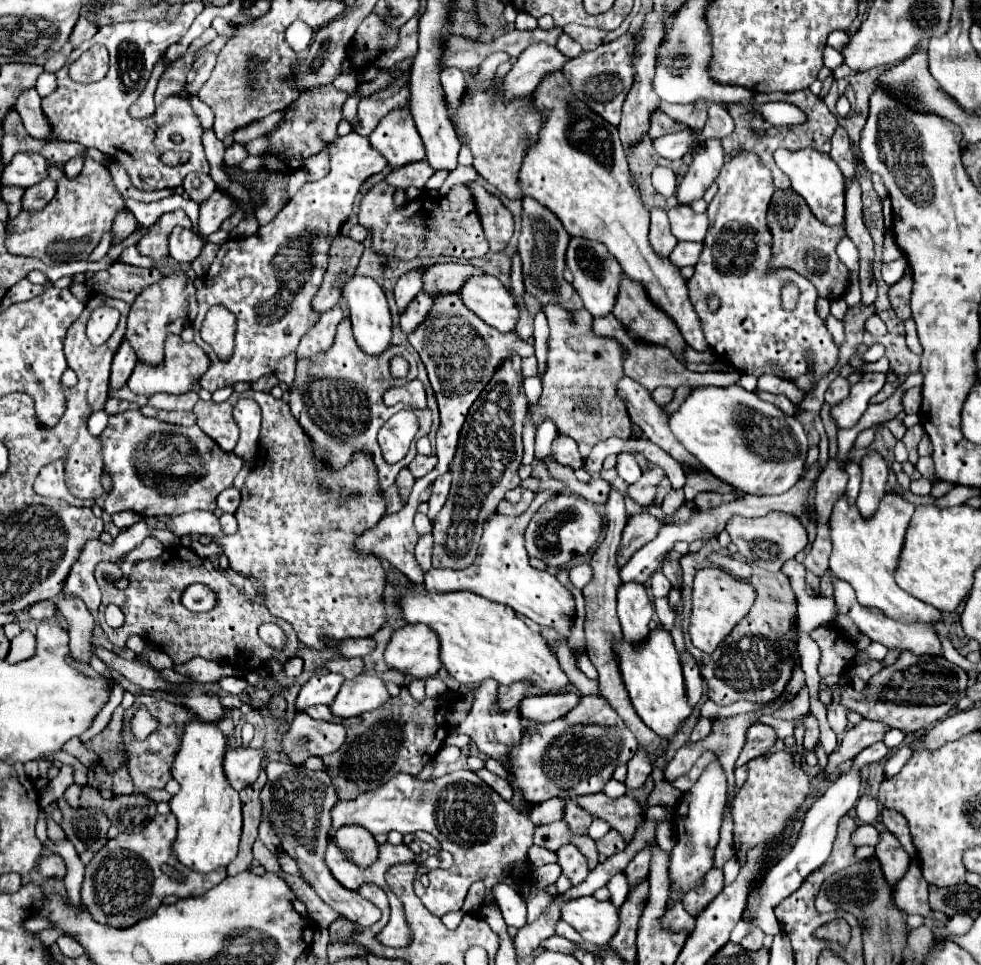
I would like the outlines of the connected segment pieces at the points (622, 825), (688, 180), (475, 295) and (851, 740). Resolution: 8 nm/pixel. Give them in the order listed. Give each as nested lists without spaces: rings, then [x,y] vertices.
[[[594,793],[586,797],[576,797],[576,803],[594,817],[608,821],[612,829],[622,833],[622,839],[626,843],[632,841],[634,831],[644,821],[644,807],[638,803],[638,799],[630,795],[624,795],[620,799],[610,799],[604,793]]]
[[[706,139],[692,153],[692,163],[688,165],[686,175],[682,177],[676,199],[680,205],[692,205],[696,199],[702,199],[708,187],[716,181],[718,169],[724,165],[724,149],[720,139]]]
[[[494,275],[470,277],[460,291],[462,301],[482,321],[496,327],[500,333],[514,331],[520,319],[520,307],[514,295]]]
[[[862,719],[854,729],[844,731],[842,743],[840,743],[838,749],[830,755],[826,771],[828,771],[828,773],[836,771],[836,767],[838,767],[842,761],[856,757],[862,749],[866,749],[866,747],[882,741],[886,731],[890,731],[890,725],[882,725],[882,721]]]

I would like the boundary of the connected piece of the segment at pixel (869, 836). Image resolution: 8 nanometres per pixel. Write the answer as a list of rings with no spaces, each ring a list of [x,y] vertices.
[[[860,825],[854,835],[852,835],[852,841],[856,847],[860,845],[878,845],[880,841],[880,831],[874,827],[874,825]]]

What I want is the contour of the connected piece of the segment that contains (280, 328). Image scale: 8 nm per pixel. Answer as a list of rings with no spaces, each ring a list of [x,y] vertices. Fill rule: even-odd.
[[[354,131],[346,137],[336,137],[326,147],[330,153],[330,173],[316,183],[304,185],[300,193],[282,207],[276,219],[260,227],[256,235],[246,239],[228,239],[220,245],[220,251],[206,273],[204,287],[196,293],[198,317],[192,325],[194,343],[212,359],[210,369],[200,379],[200,385],[210,393],[240,381],[252,383],[274,371],[278,361],[298,347],[300,337],[320,317],[312,311],[310,301],[320,289],[322,277],[328,269],[330,245],[326,245],[326,241],[340,235],[340,227],[352,215],[352,203],[362,183],[386,167],[386,159],[370,147],[368,137]],[[212,305],[224,305],[236,315],[236,345],[232,357],[226,361],[218,359],[218,355],[212,353],[212,347],[204,343],[198,333],[204,313]],[[286,329],[292,329],[291,334],[284,335]]]

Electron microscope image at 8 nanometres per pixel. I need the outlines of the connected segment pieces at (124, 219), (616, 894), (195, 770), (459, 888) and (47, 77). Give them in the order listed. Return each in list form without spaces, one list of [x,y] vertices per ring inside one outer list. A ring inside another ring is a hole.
[[[130,211],[126,213],[118,213],[118,217],[114,219],[114,229],[112,229],[112,235],[116,237],[116,241],[112,245],[118,245],[122,243],[128,235],[132,235],[134,231],[138,229],[138,221],[134,219],[134,215]]]
[[[616,873],[616,875],[608,881],[606,887],[608,887],[610,893],[612,893],[612,903],[614,903],[614,907],[620,907],[620,905],[626,901],[628,891],[630,891],[628,881],[626,881],[626,875],[624,875],[624,873]]]
[[[194,717],[184,725],[182,743],[172,765],[172,777],[180,783],[180,791],[170,799],[170,809],[178,819],[174,853],[182,865],[200,873],[226,867],[238,853],[242,807],[238,791],[230,787],[222,769],[222,757],[228,745],[230,739],[218,729],[216,723]]]
[[[454,771],[454,773],[448,773],[438,779],[430,779],[430,781],[422,781],[414,775],[398,773],[386,785],[382,785],[374,791],[362,793],[354,801],[338,801],[332,809],[332,829],[340,829],[342,825],[362,825],[362,827],[370,829],[372,835],[390,833],[390,831],[400,831],[402,835],[426,831],[432,837],[436,837],[436,841],[440,843],[440,849],[452,853],[452,857],[454,857],[452,867],[430,871],[428,887],[422,887],[420,878],[414,880],[416,895],[422,899],[426,909],[430,913],[434,913],[436,917],[442,917],[450,911],[460,911],[464,905],[466,893],[474,881],[484,881],[484,885],[486,885],[486,895],[482,901],[484,905],[496,901],[492,895],[492,889],[498,883],[506,883],[506,885],[514,887],[516,893],[520,893],[520,885],[526,877],[526,873],[520,869],[520,863],[528,861],[528,849],[534,845],[532,843],[534,823],[524,813],[520,813],[512,803],[504,801],[474,771]]]
[[[42,73],[36,83],[36,91],[40,93],[40,97],[48,97],[50,93],[54,93],[54,89],[56,89],[56,77],[50,73]]]

